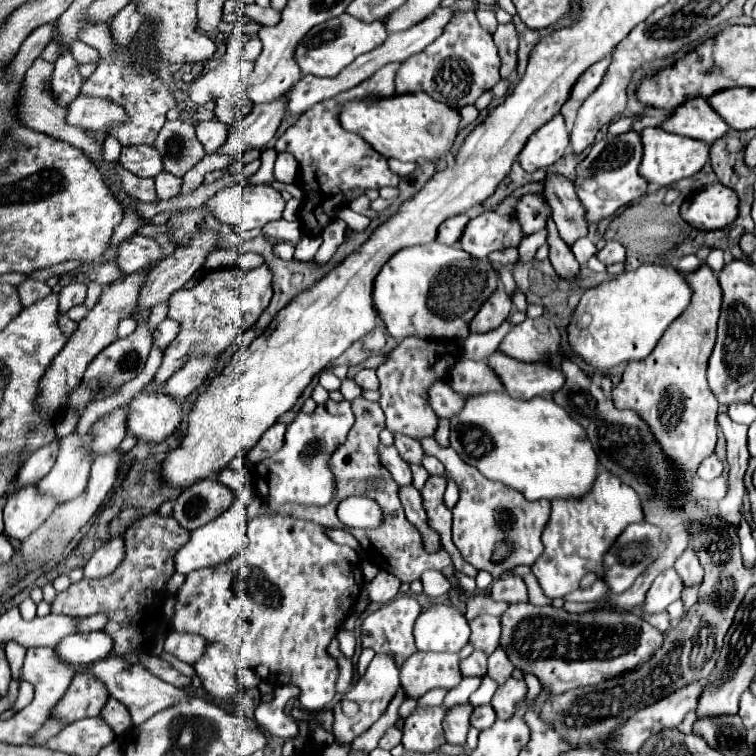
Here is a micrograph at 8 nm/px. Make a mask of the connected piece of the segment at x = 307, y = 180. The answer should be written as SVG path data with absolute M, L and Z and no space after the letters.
M389 63L385 67L381 67L379 71L375 71L369 79L365 79L363 83L359 83L357 87L349 89L349 91L343 91L339 95L335 95L333 99L325 101L325 103L319 103L315 107L311 107L309 111L305 111L297 123L293 123L277 141L275 149L277 151L289 151L297 163L299 163L299 185L305 193L305 203L301 207L301 215L309 215L309 219L303 219L305 223L305 231L309 235L321 235L323 229L337 219L339 215L339 209L343 209L345 205L349 205L353 199L365 195L367 189L381 189L381 187L397 187L399 183L399 175L393 175L393 171L389 169L387 165L387 159L383 155L379 155L369 143L365 143L359 135L351 133L351 131L343 131L341 123L339 123L339 113L343 109L343 105L347 101L355 101L355 99L387 99L387 97L393 97L395 95L395 87L393 87L393 79L395 79L395 73L399 69L401 63Z

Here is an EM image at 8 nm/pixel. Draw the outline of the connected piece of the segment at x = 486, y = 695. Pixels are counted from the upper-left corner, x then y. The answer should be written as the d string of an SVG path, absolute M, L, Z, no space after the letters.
M484 675L478 691L475 691L475 693L471 695L471 705L473 705L473 707L477 707L477 705L487 705L487 703L491 701L495 689L497 689L495 679L491 679L489 675Z

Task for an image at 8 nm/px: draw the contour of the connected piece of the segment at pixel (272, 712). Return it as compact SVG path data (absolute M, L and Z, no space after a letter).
M294 685L276 687L269 703L261 703L255 711L255 721L259 723L259 727L277 737L297 737L299 735L297 723L285 717L283 710L288 702L299 694L300 689Z

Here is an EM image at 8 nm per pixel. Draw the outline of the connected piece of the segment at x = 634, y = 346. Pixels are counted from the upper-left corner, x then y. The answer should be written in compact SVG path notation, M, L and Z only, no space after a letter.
M645 263L635 271L621 273L587 289L567 325L567 339L577 357L607 371L619 363L645 359L665 333L665 329L687 309L691 289L683 273L673 267Z

